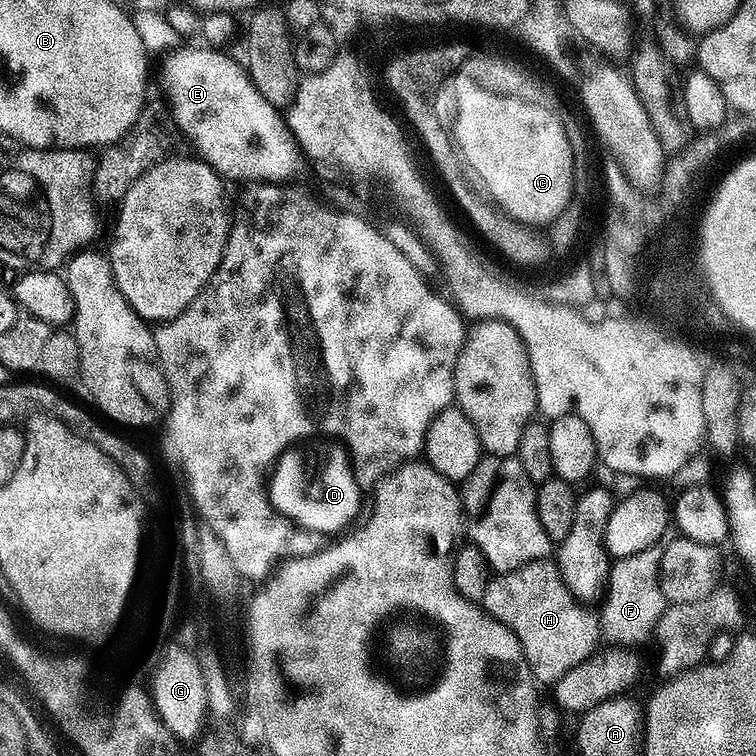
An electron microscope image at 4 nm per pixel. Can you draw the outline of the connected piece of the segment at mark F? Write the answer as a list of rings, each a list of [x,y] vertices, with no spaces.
[[[663,547],[647,548],[638,554],[619,557],[608,571],[608,587],[602,598],[604,609],[599,609],[601,641],[608,646],[637,646],[655,633],[662,618],[666,601],[660,585],[660,563]]]

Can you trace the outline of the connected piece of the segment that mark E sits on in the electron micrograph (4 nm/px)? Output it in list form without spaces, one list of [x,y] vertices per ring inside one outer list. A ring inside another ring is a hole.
[[[180,46],[169,51],[165,55],[167,57],[160,72],[160,84],[170,106],[172,118],[181,134],[194,148],[193,153],[230,182],[234,180],[242,182],[241,184],[286,184],[293,181],[290,179],[308,166],[308,162],[283,113],[271,106],[270,102],[266,102],[266,98],[259,93],[241,63],[239,65],[221,49],[200,46]]]

